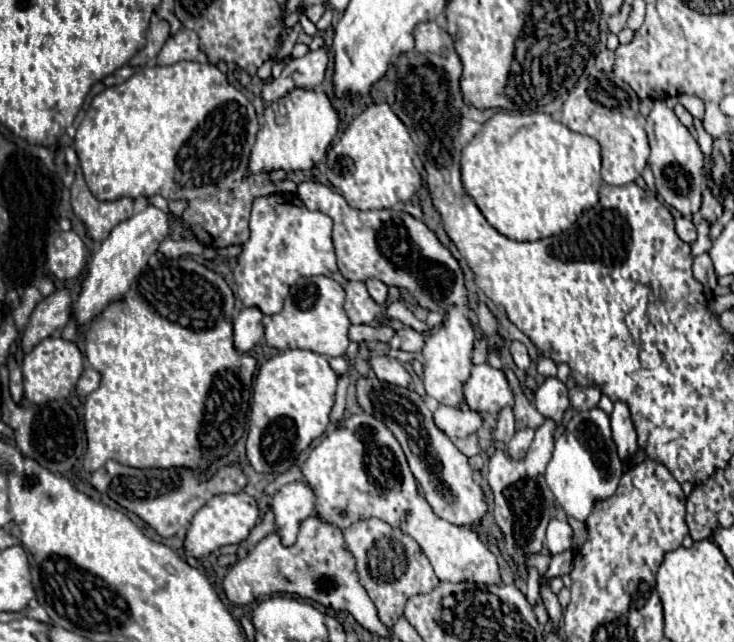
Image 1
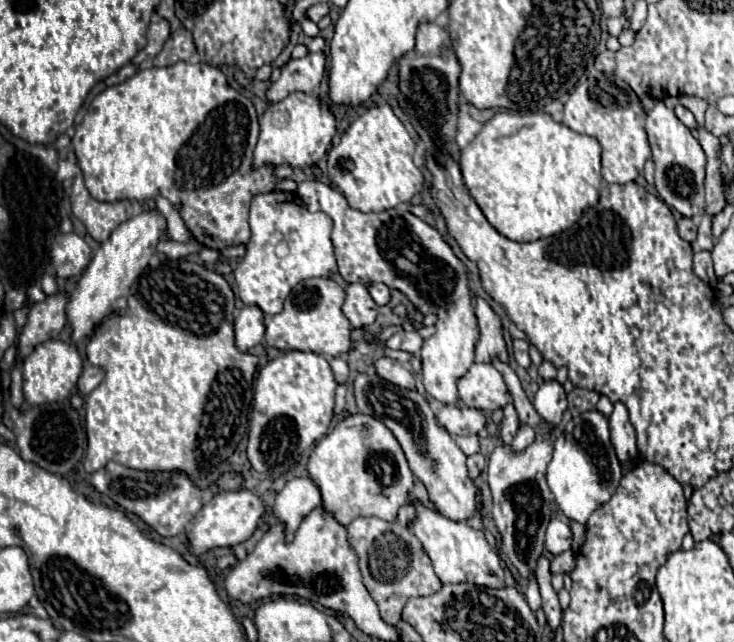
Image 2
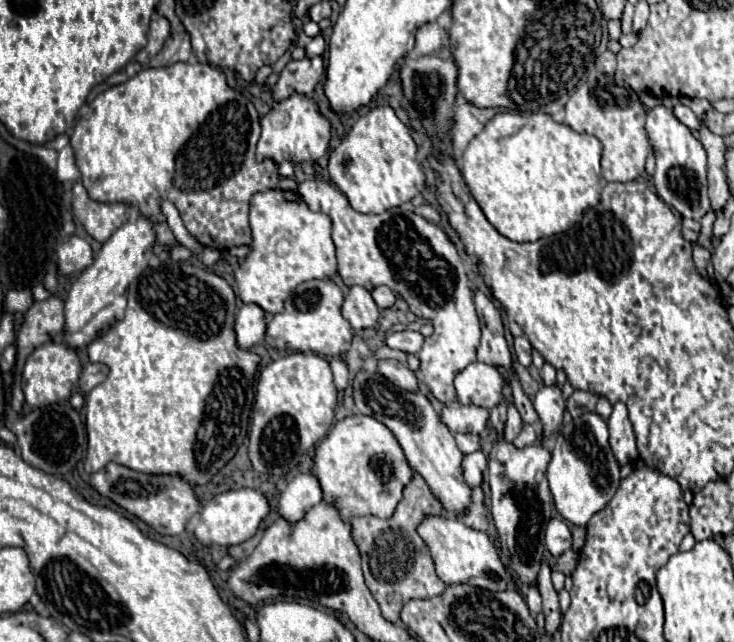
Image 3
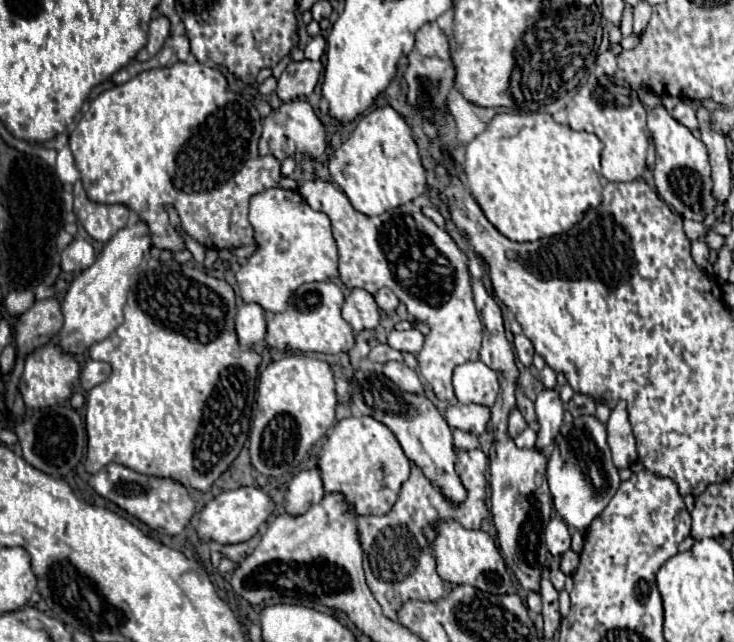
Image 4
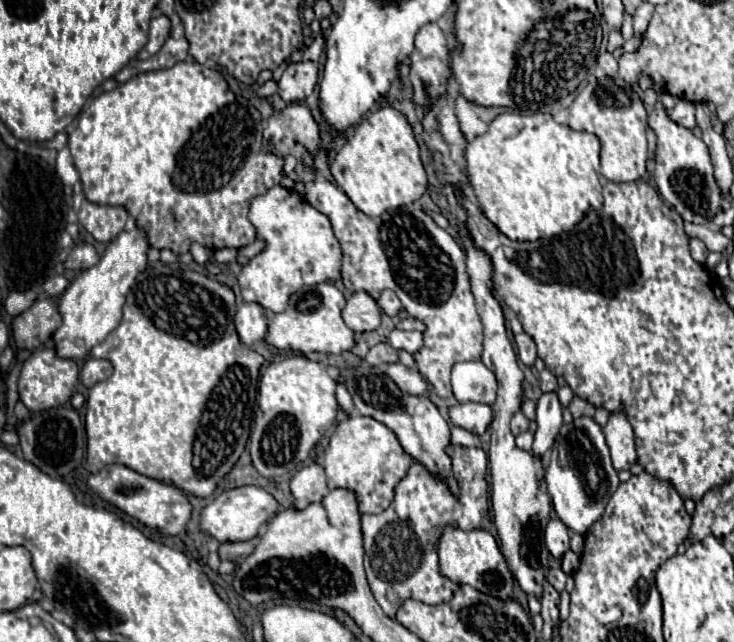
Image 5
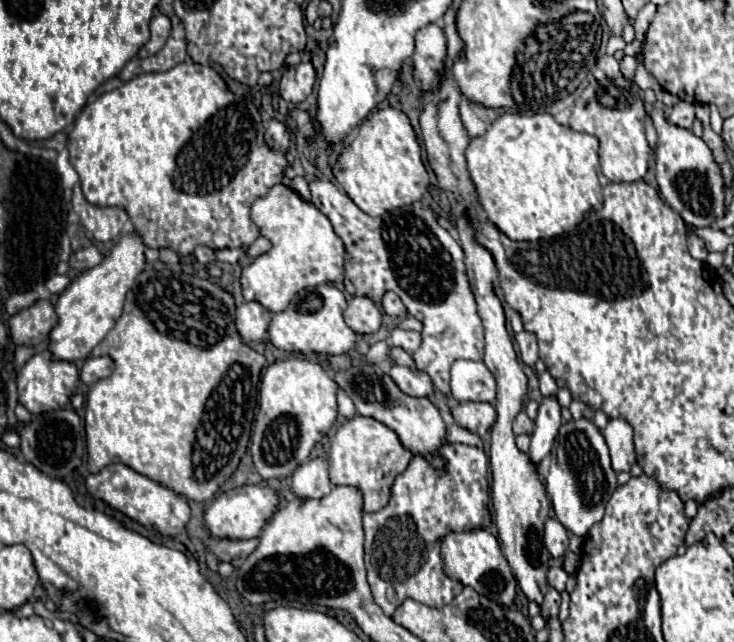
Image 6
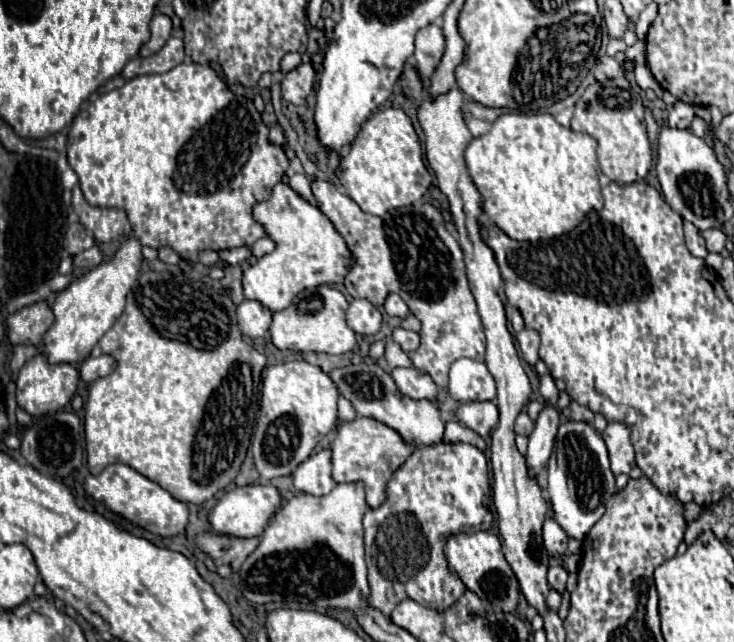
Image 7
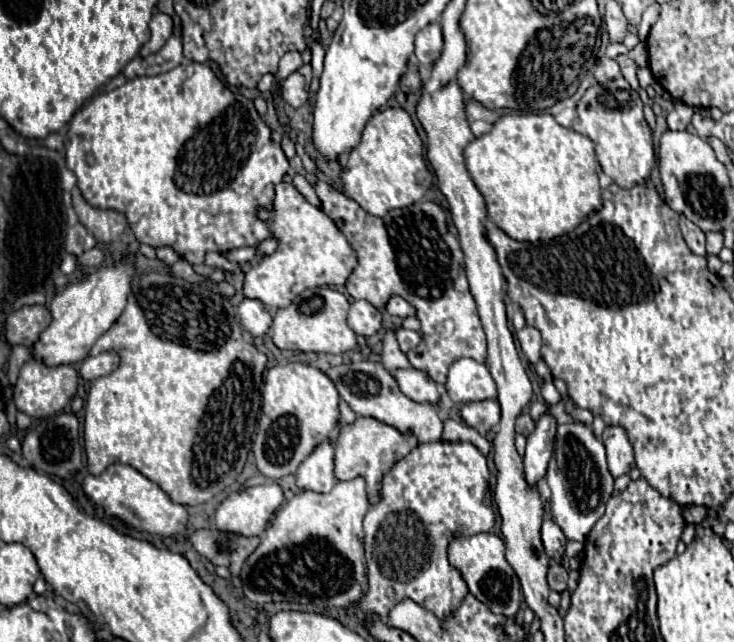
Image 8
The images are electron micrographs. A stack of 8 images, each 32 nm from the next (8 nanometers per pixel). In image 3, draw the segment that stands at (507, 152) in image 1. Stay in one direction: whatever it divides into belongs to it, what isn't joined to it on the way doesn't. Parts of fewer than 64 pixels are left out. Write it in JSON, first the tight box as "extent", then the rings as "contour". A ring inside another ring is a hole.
{"extent":[462,111,612,242],"contour":[[[501,111],[466,146],[462,174],[484,216],[502,236],[514,242],[534,242],[566,232],[582,220],[582,214],[588,208],[612,210],[612,206],[598,206],[602,200],[601,153],[602,144],[596,136],[574,132],[572,128],[554,122],[550,114]]]}

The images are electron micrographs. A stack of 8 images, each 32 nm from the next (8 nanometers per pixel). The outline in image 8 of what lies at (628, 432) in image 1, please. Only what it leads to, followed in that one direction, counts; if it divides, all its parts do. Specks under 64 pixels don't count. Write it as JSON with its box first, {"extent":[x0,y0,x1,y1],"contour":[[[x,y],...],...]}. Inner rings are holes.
{"extent":[602,426,634,478],"contour":[[[610,426],[604,430],[602,438],[606,446],[606,456],[608,456],[608,470],[612,472],[614,478],[628,474],[634,466],[634,452],[628,442],[628,436],[624,428],[620,426]]]}

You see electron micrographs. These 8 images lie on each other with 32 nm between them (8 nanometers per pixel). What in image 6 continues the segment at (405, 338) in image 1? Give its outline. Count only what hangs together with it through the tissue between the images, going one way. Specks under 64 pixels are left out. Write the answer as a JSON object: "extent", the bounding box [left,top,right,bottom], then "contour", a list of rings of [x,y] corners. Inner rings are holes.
{"extent":[389,327,422,354],"contour":[[[396,327],[390,333],[389,342],[392,346],[400,346],[408,354],[412,354],[412,352],[416,352],[416,348],[420,348],[422,337],[420,332],[402,330]]]}

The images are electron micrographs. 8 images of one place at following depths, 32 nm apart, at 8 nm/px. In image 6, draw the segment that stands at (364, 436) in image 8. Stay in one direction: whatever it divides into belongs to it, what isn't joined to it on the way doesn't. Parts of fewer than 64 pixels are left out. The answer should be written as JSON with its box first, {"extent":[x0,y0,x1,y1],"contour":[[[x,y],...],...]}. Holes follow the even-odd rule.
{"extent":[328,416,412,512],"contour":[[[354,416],[352,420],[346,420],[330,440],[328,450],[328,466],[330,466],[330,480],[332,484],[350,484],[358,486],[364,494],[364,510],[376,512],[388,504],[390,498],[390,486],[398,474],[404,472],[412,458],[412,452],[408,452],[396,432],[392,432],[388,426],[380,424],[374,418]]]}

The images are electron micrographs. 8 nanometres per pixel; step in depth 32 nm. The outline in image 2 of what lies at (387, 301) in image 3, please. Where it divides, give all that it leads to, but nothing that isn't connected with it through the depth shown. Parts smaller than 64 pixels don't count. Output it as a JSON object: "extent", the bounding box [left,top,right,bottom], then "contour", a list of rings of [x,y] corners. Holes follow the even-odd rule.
{"extent":[368,284,390,306],"contour":[[[370,284],[368,292],[370,292],[370,296],[374,298],[374,302],[376,302],[378,306],[390,304],[390,288],[388,288],[386,284]]]}

